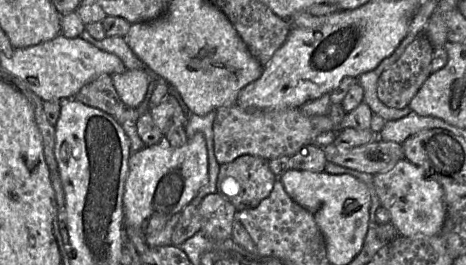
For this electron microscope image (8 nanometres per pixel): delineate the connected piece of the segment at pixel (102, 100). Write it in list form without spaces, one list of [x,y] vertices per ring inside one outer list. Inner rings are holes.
[[[101,74],[84,85],[74,98],[112,116],[126,106],[113,85],[111,75],[108,74]]]

